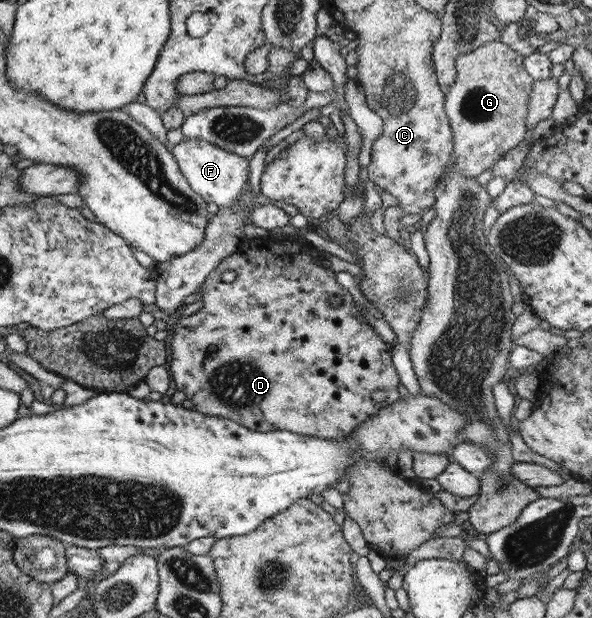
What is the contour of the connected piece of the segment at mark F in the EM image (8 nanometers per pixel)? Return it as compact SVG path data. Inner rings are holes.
M183 138L172 146L171 151L191 190L203 197L206 203L215 203L219 208L233 207L250 183L249 159L215 147L209 141Z

